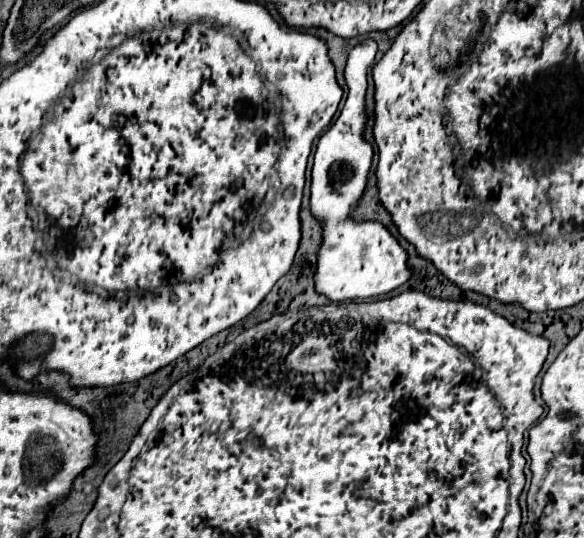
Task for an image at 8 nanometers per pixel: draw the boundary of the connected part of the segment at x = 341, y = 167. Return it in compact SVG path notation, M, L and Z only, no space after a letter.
M373 39L361 41L349 53L345 65L345 81L349 87L345 107L333 127L323 133L315 151L315 165L311 175L311 211L323 223L323 245L319 249L315 289L333 301L385 295L403 285L411 275L407 267L407 253L381 223L349 221L349 211L355 207L365 189L367 171L373 161L373 147L363 139L363 129L367 123L365 73L373 65L375 55L377 43Z

